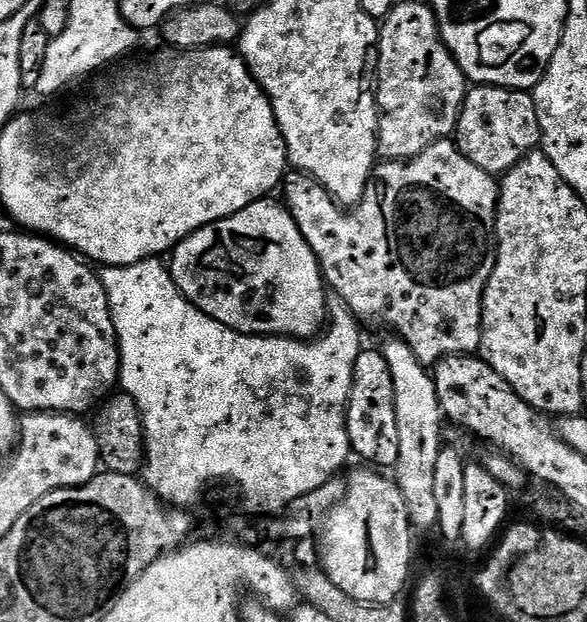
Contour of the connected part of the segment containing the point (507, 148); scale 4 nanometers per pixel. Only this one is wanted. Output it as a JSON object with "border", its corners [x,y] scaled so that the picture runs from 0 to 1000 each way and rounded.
{"border":[[[843,135],[802,140],[780,180],[770,223],[790,254],[818,267],[818,273],[836,280],[862,278],[899,244],[911,243],[923,223],[908,153],[896,145],[847,141]]]}

